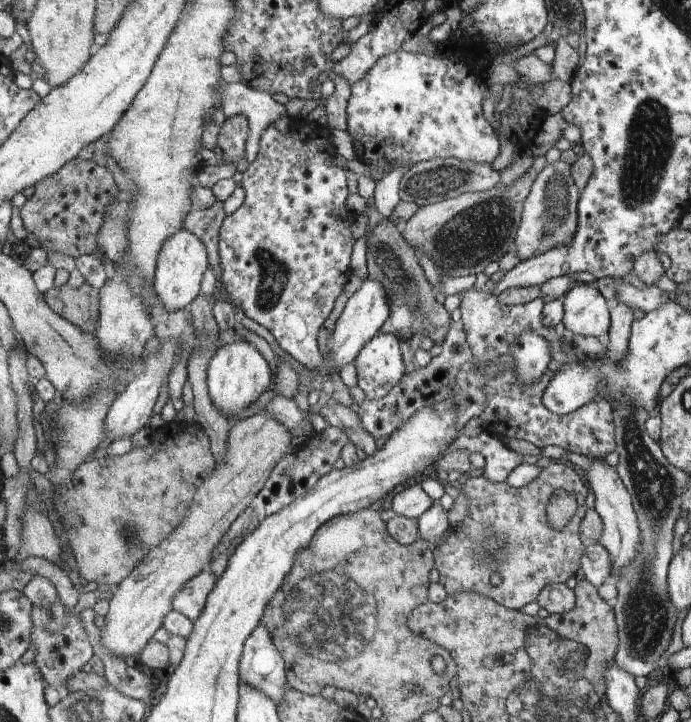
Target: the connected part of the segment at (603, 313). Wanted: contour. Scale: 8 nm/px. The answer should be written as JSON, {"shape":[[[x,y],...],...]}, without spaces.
{"shape":[[[577,282],[573,288],[563,296],[565,316],[564,326],[579,336],[595,336],[605,341],[609,336],[612,325],[612,310],[609,310],[609,297],[597,290],[594,283]]]}

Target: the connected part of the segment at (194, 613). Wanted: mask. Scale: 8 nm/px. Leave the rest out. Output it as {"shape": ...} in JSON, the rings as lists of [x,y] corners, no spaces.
{"shape":[[[209,570],[203,571],[177,593],[173,599],[174,610],[195,622],[204,613],[209,595],[215,590],[218,580],[219,577]]]}

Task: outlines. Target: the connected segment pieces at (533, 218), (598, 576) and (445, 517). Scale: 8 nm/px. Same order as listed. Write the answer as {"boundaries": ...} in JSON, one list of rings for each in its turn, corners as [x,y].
{"boundaries":[[[[563,160],[549,163],[538,174],[524,204],[522,223],[517,233],[517,255],[521,260],[539,256],[559,243],[569,244],[577,230],[577,204],[581,202],[581,190],[571,180],[571,164]]],[[[601,544],[589,545],[581,562],[585,578],[596,587],[603,586],[605,582],[613,580],[614,566],[612,554],[605,546]]],[[[435,502],[417,519],[419,536],[423,537],[431,547],[437,547],[446,535],[450,526],[449,513],[440,503]]]]}

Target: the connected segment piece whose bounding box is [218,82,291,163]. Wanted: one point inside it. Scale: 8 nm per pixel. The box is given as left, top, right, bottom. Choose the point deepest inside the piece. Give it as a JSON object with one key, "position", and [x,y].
{"position":[262,109]}

